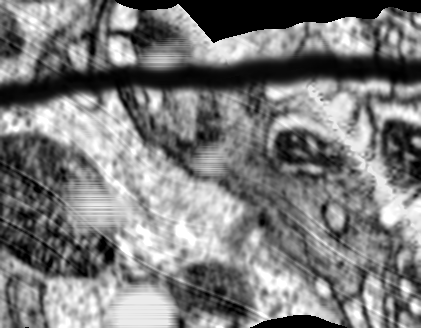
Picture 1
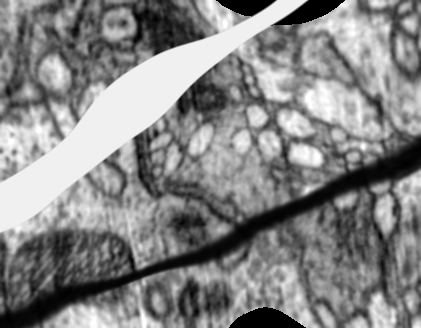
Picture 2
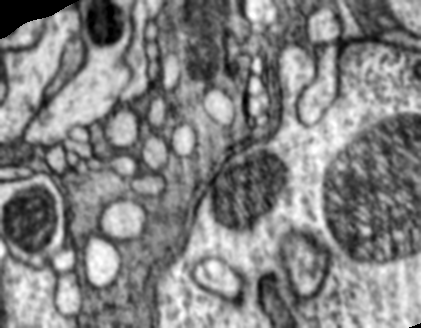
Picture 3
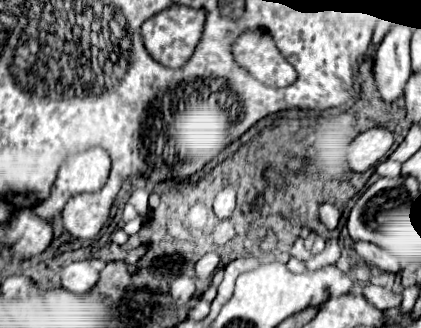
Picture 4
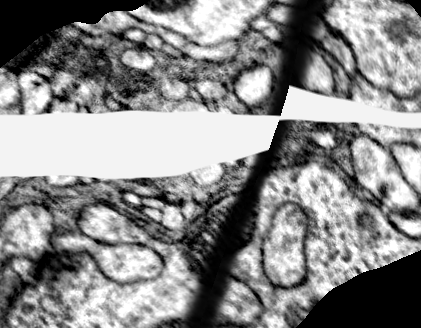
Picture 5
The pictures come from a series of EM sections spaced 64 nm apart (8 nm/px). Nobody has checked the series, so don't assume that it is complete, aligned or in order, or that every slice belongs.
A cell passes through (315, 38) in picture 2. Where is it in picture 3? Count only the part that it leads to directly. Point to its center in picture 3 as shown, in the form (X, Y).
(74, 54)

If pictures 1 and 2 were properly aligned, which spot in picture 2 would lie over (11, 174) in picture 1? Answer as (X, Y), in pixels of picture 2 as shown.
(41, 265)

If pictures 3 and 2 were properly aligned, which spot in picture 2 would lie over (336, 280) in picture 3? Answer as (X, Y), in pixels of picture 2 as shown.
(137, 315)

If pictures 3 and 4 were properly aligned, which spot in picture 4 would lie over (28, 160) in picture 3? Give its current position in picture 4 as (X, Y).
(357, 261)

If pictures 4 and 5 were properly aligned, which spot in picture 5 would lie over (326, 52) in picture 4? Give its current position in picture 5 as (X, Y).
(340, 227)

